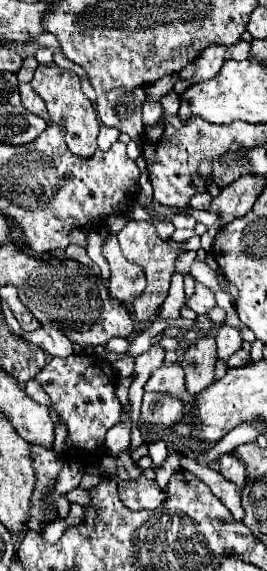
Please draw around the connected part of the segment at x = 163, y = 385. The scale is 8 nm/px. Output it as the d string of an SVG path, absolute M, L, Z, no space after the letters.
M162 363L148 379L146 391L162 391L162 393L172 393L176 397L180 397L186 405L186 415L188 415L188 409L192 407L192 401L194 397L188 395L188 391L184 389L184 369L180 367L180 363Z

